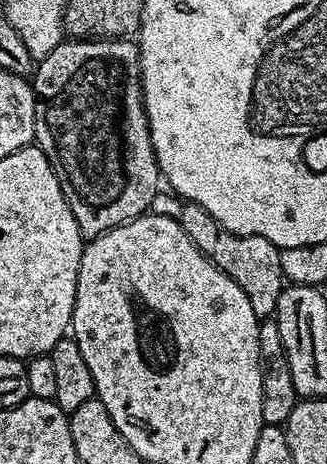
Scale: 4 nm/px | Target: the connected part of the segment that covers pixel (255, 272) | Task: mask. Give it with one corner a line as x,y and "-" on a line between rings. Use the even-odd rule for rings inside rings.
184,203
182,207
177,212
177,219
185,234
193,238
193,246
197,246
197,250
208,256
222,272
229,274
229,278
233,278
241,290
245,290
245,298
249,298
253,314
261,318
274,317
275,307
285,287
280,248
260,236
242,236
225,230
225,226
221,226
221,222
217,222
217,218
213,218
213,214
201,206

